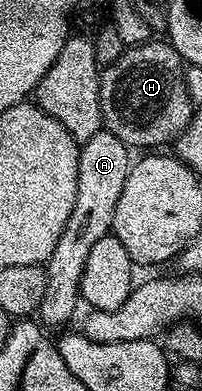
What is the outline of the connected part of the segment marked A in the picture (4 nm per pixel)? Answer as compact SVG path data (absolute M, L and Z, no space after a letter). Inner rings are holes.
M97 131L95 137L80 144L80 148L79 189L75 189L75 205L71 209L71 217L67 217L63 237L59 237L55 245L55 253L51 253L48 263L44 264L45 292L39 308L39 322L45 329L61 327L64 323L66 326L72 320L81 293L87 253L91 253L91 245L98 243L99 237L112 232L115 205L119 205L119 193L123 193L131 166L130 148L110 131Z

